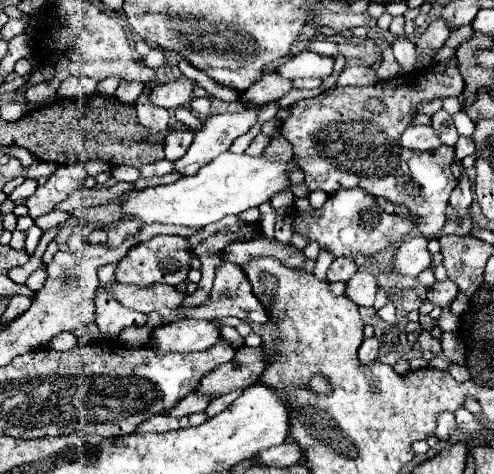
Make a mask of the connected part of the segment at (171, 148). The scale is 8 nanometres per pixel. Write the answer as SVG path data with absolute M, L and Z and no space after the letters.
M174 130L174 132L170 132L168 136L166 136L166 140L164 140L164 154L166 154L166 158L168 160L176 160L176 158L180 158L184 152L186 152L186 148L192 144L192 132L190 130Z

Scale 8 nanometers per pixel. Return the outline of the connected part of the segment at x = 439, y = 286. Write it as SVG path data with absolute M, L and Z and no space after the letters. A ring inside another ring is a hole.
M444 280L444 282L434 282L434 286L428 290L428 302L432 302L434 306L440 308L448 308L452 304L452 300L458 294L458 286L452 280Z

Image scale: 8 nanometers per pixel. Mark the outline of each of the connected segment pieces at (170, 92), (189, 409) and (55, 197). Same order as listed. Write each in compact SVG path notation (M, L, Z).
M180 76L170 84L162 84L162 86L154 86L152 94L150 94L150 104L154 106L162 106L166 110L170 108L178 108L190 102L192 98L192 86L194 82Z
M190 394L186 396L184 400L180 400L170 412L162 412L162 416L172 416L172 418L182 418L182 416L188 416L188 414L194 414L194 412L202 412L204 408L208 406L208 402L204 398L200 398L198 394Z
M70 164L70 166L58 166L58 170L46 180L46 184L38 186L36 192L26 198L26 208L30 218L38 218L42 214L48 214L54 210L54 206L68 198L74 190L78 190L80 182L84 178L84 166L82 164Z

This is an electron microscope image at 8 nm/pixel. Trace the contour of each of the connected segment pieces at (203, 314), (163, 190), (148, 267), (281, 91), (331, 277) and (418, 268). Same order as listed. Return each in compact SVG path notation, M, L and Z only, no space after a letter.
M222 262L216 268L212 294L208 296L208 300L196 308L186 310L186 314L182 314L182 318L194 318L194 320L216 320L216 318L226 318L226 316L236 316L236 318L240 318L244 322L252 322L252 324L268 322L264 306L252 294L252 286L246 278L246 272L240 266L230 264L230 262Z
M224 152L214 162L202 166L194 176L184 176L174 184L132 190L122 202L122 216L134 218L140 228L156 222L202 228L206 224L218 222L228 214L238 216L240 212L270 200L276 192L284 190L284 186L290 184L288 174L292 166L294 162L272 162L266 156L252 158L246 154Z
M154 236L148 242L140 242L118 262L115 278L124 284L136 286L150 286L156 282L164 282L176 286L188 278L190 270L190 254L188 254L188 240L182 236Z
M270 72L264 74L256 84L252 84L248 90L244 90L240 94L242 102L250 102L250 104L258 104L264 106L268 102L276 102L280 100L284 94L288 94L292 90L292 82L286 78L280 78L278 74Z
M336 258L326 274L328 282L348 282L350 276L358 270L358 266L354 264L352 258Z
M414 236L404 240L394 254L394 270L402 276L416 278L432 262L428 252L428 240L424 236Z

